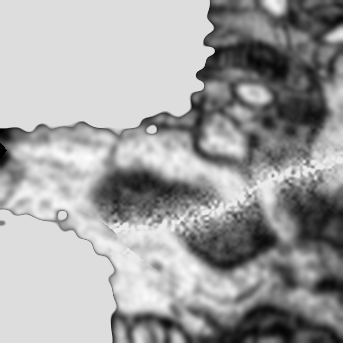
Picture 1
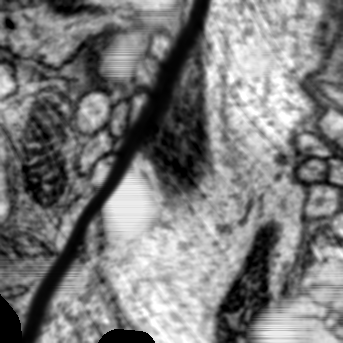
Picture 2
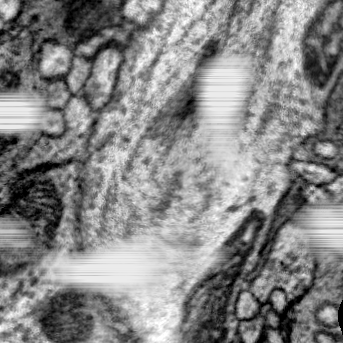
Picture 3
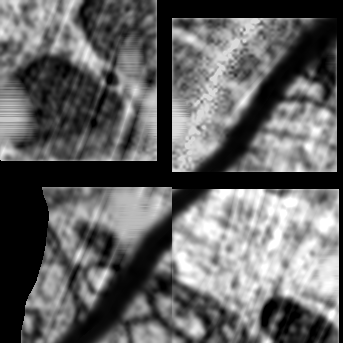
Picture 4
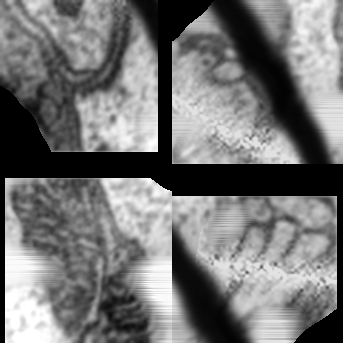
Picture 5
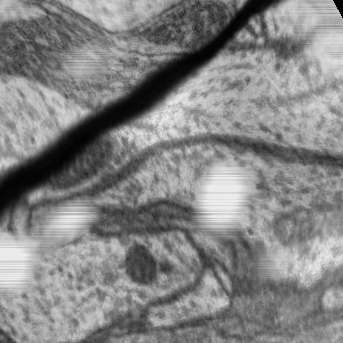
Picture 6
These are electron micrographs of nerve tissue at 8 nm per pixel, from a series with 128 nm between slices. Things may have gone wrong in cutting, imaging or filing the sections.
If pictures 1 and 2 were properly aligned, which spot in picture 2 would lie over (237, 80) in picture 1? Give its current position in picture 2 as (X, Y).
(79, 144)

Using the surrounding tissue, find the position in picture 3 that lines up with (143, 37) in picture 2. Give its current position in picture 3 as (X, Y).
(118, 19)

